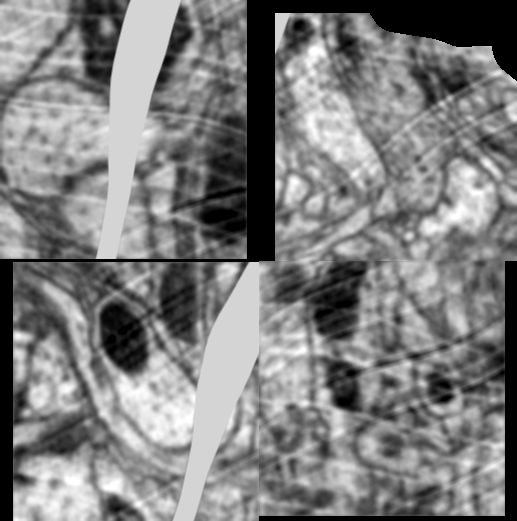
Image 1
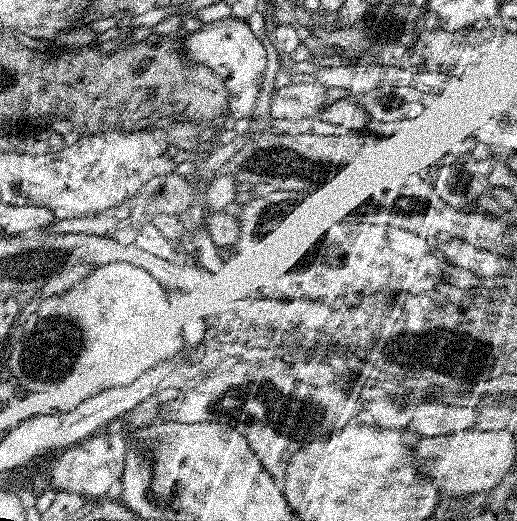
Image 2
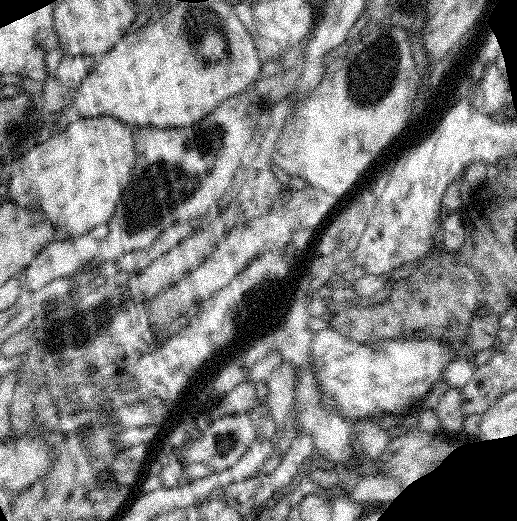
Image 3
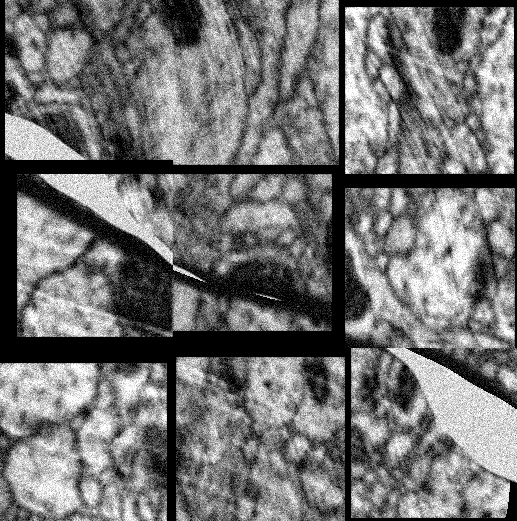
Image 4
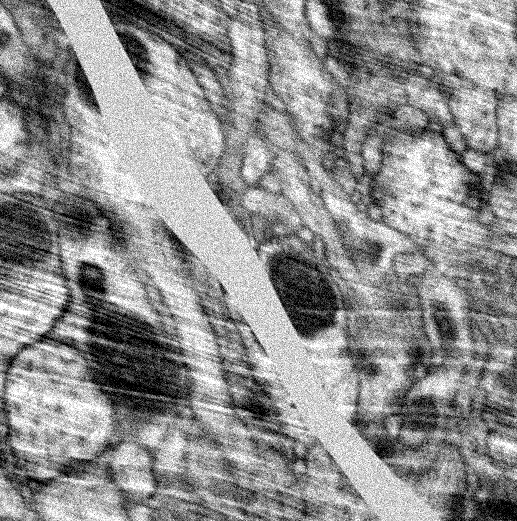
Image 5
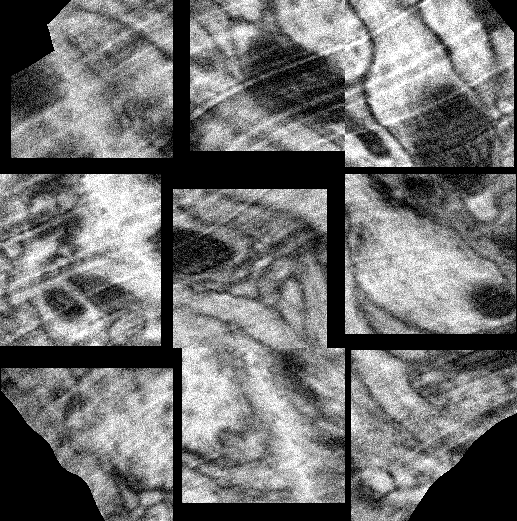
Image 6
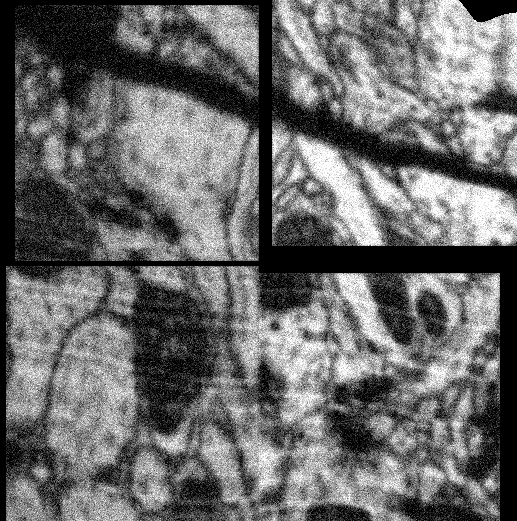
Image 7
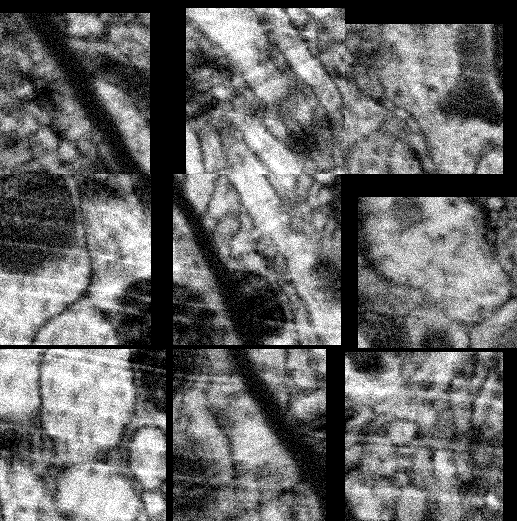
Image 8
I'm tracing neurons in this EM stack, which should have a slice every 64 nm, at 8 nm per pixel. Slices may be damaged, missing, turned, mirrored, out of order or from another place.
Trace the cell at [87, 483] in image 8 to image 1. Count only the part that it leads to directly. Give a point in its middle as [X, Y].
[98, 213]

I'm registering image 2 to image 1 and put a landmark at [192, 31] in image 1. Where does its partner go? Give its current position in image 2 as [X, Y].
[267, 375]

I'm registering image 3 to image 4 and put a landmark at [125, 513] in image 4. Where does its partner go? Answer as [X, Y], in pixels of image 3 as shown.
[1, 335]

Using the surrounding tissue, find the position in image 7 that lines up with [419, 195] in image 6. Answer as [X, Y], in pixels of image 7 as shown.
[117, 205]

